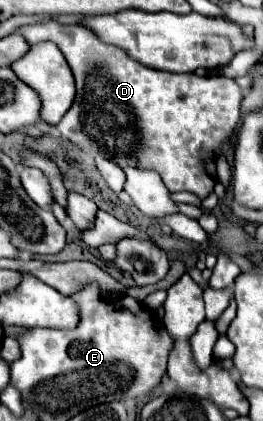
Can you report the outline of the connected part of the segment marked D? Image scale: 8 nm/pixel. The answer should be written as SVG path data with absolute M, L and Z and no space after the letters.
M49 17L45 21L25 25L17 31L19 35L25 37L29 45L41 41L55 43L63 51L63 57L73 71L75 89L77 89L75 101L61 119L61 123L57 125L57 131L65 139L69 139L77 147L85 147L107 155L107 159L119 165L121 169L135 167L135 169L157 171L171 193L191 191L201 199L213 193L217 181L215 173L217 151L225 151L229 147L229 141L241 119L239 107L243 91L233 79L227 79L223 75L197 77L195 73L173 73L173 71L159 71L147 67L135 61L133 57L129 57L127 51L123 51L121 47L103 43L91 29L87 29L81 23L63 25L57 23L53 17Z

